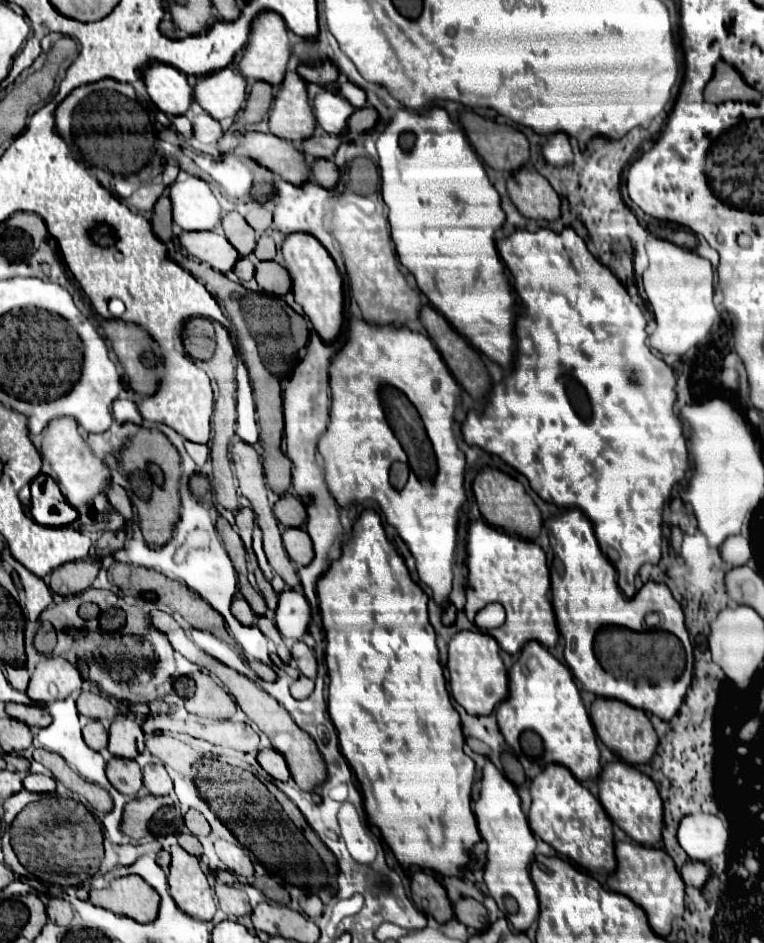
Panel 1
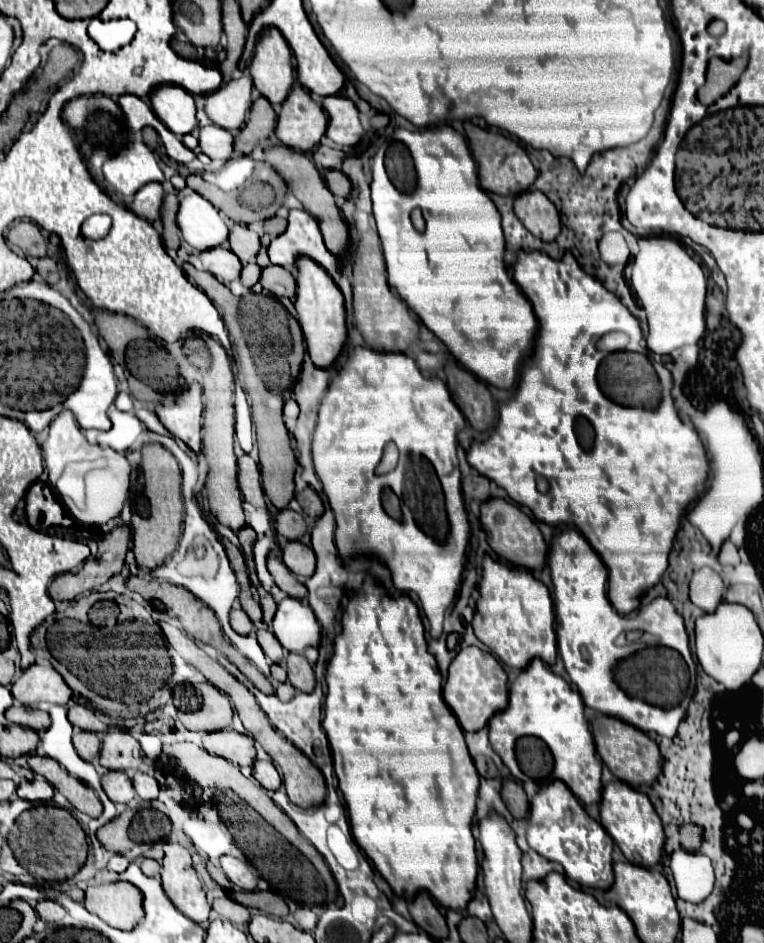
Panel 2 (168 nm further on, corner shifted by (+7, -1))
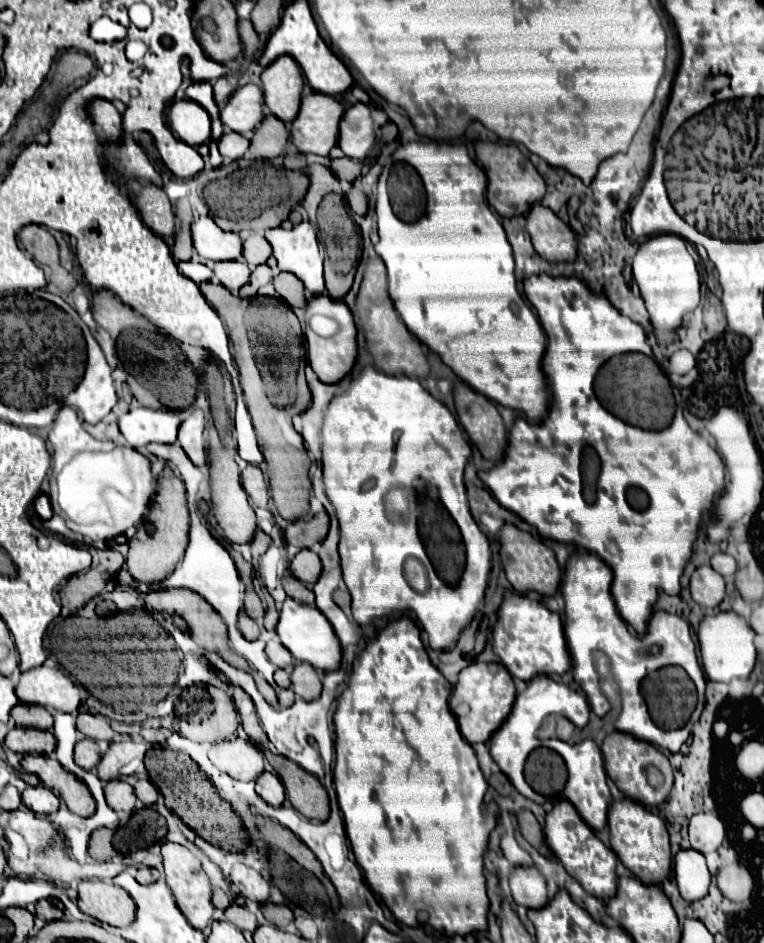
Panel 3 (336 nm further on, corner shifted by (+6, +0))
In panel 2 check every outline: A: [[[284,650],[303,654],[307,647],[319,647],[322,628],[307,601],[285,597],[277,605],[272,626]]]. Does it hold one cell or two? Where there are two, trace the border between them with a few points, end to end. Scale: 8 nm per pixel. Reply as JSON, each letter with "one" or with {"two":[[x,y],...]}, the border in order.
{"A":"one"}

